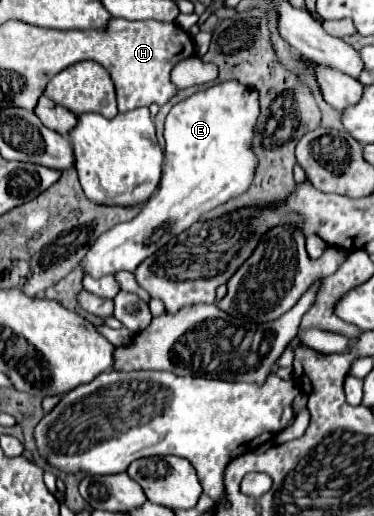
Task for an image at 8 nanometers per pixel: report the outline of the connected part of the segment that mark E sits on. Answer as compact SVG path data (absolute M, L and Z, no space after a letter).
M226 80L200 90L174 104L164 126L164 174L158 190L142 206L136 218L116 224L96 240L80 260L84 276L106 276L120 270L132 272L144 258L160 250L170 238L186 232L202 214L242 196L254 180L258 158L252 150L260 116L258 90Z

